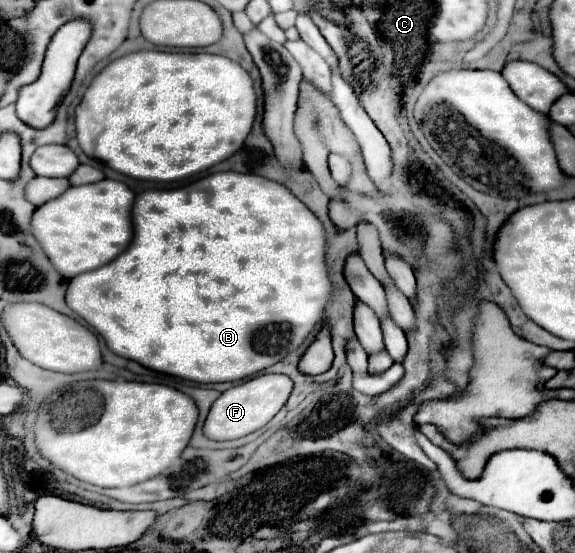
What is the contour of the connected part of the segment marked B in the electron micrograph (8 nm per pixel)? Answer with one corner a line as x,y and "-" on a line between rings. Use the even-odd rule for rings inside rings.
224,171
224,173
212,173
190,187
172,189
172,191
144,191
134,201
132,227
134,227
134,237
132,237
128,249
122,251
108,265
88,271
88,273
80,273
74,279
70,279
68,293
66,293
68,307
76,315
80,315
90,327
94,327
104,337
108,349
116,355
134,359
148,369
154,369
154,371
160,371
166,375
174,375
180,379
196,381
196,383
238,381
238,379
244,379
256,371
262,371
262,369
282,361
290,351
300,347
304,337
324,317
324,309
326,309
326,303
330,301
330,293
332,293
332,283
328,279
328,267
324,261
324,253
326,253
324,227
302,201
298,201
284,185
280,185
276,181
270,181
266,177
252,175
252,173
-
262,325
276,325
276,327
274,327
274,331
268,333
270,339
268,339
266,351
260,353
252,345
252,337
258,329
262,329

